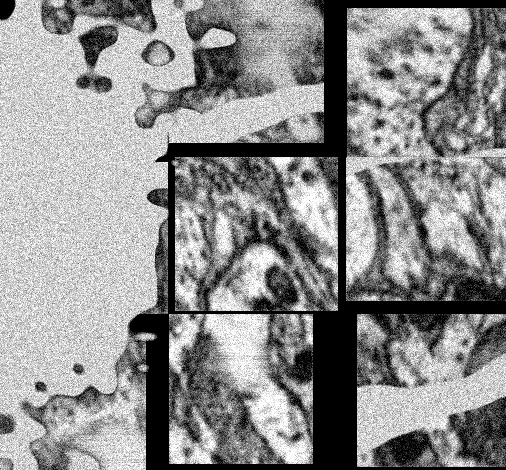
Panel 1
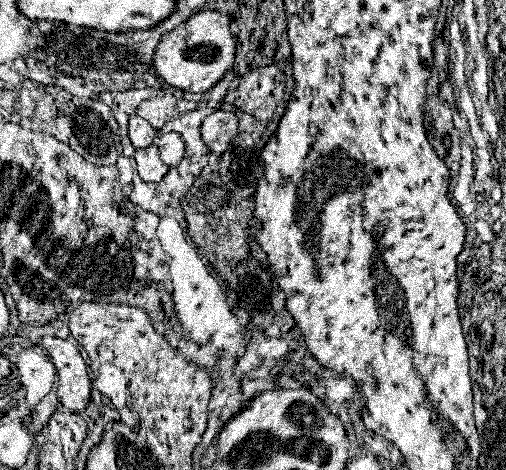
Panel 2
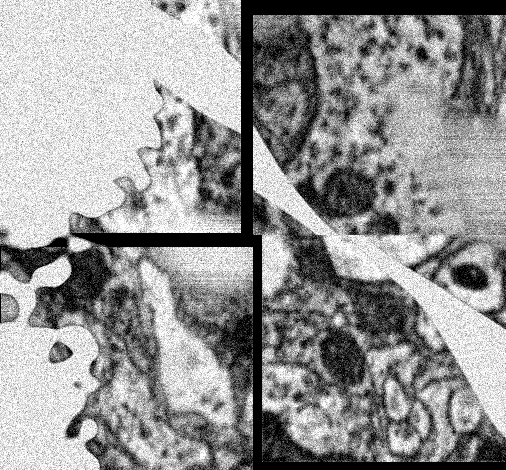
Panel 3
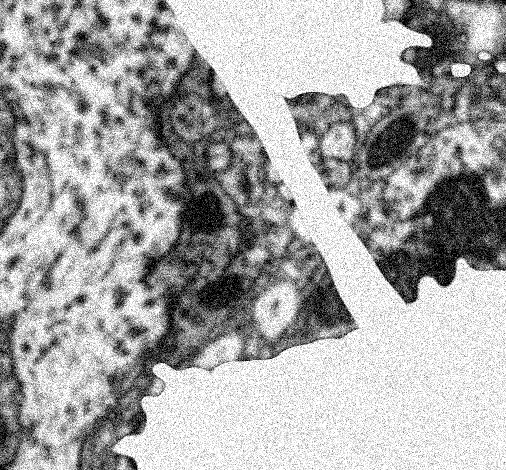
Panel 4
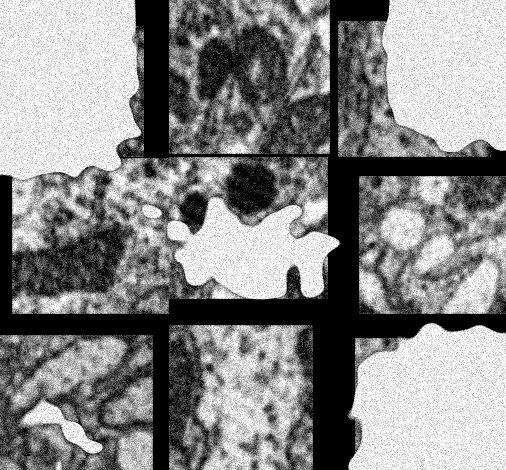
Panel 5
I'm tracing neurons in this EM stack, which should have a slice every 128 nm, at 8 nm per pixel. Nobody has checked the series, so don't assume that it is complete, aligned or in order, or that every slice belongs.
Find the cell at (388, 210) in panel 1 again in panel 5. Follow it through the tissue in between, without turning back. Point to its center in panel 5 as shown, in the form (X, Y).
(50, 437)

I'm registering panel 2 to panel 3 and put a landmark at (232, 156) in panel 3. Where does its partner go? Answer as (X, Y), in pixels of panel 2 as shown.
(496, 332)

